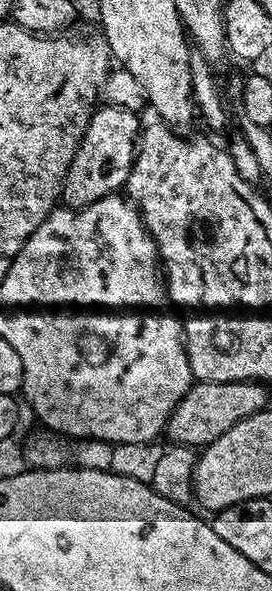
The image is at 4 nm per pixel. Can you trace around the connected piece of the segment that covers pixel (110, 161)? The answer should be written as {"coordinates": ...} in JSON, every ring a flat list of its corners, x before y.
{"coordinates":[[99,106,88,121,88,129,84,129,84,137,72,157,72,165,68,165,68,173,62,182,61,202,67,208,77,209,87,207,103,199,105,195,121,192,132,173,134,158,138,152,138,137,140,134,139,112,120,109,119,107]]}

